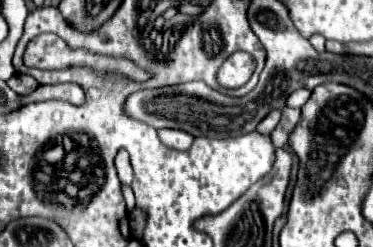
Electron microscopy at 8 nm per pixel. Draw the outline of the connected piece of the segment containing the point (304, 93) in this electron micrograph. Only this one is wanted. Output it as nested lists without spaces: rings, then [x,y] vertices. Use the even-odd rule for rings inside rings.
[[[306,88],[296,90],[296,92],[292,92],[292,94],[288,96],[286,106],[290,106],[290,108],[302,108],[302,104],[304,104],[308,98],[310,98],[310,90],[306,90]]]

